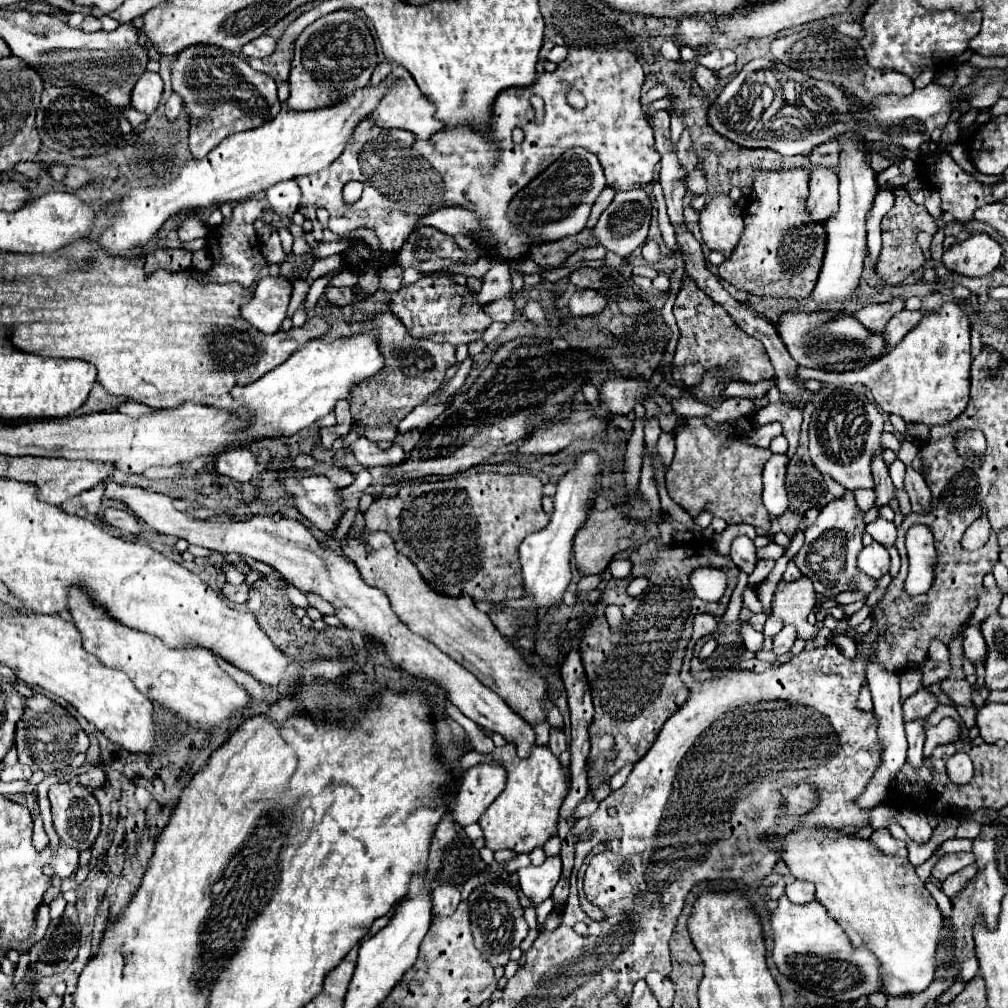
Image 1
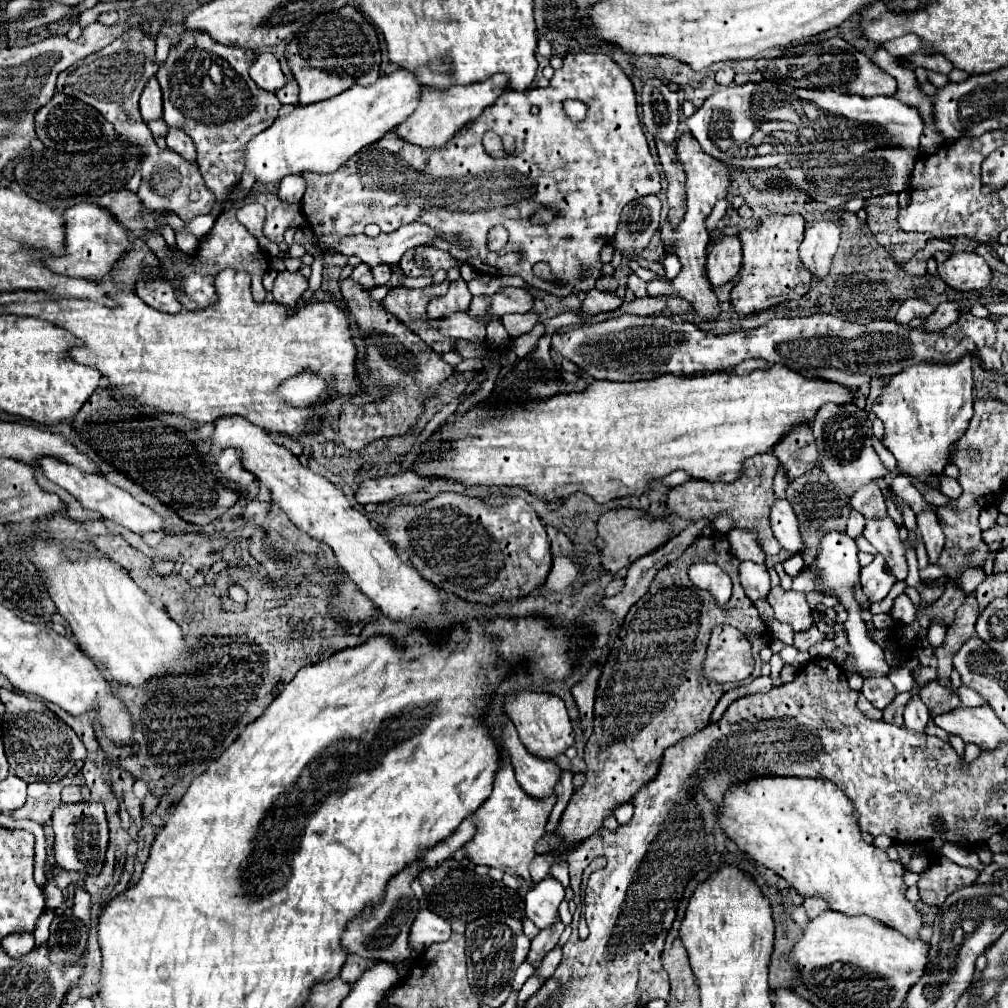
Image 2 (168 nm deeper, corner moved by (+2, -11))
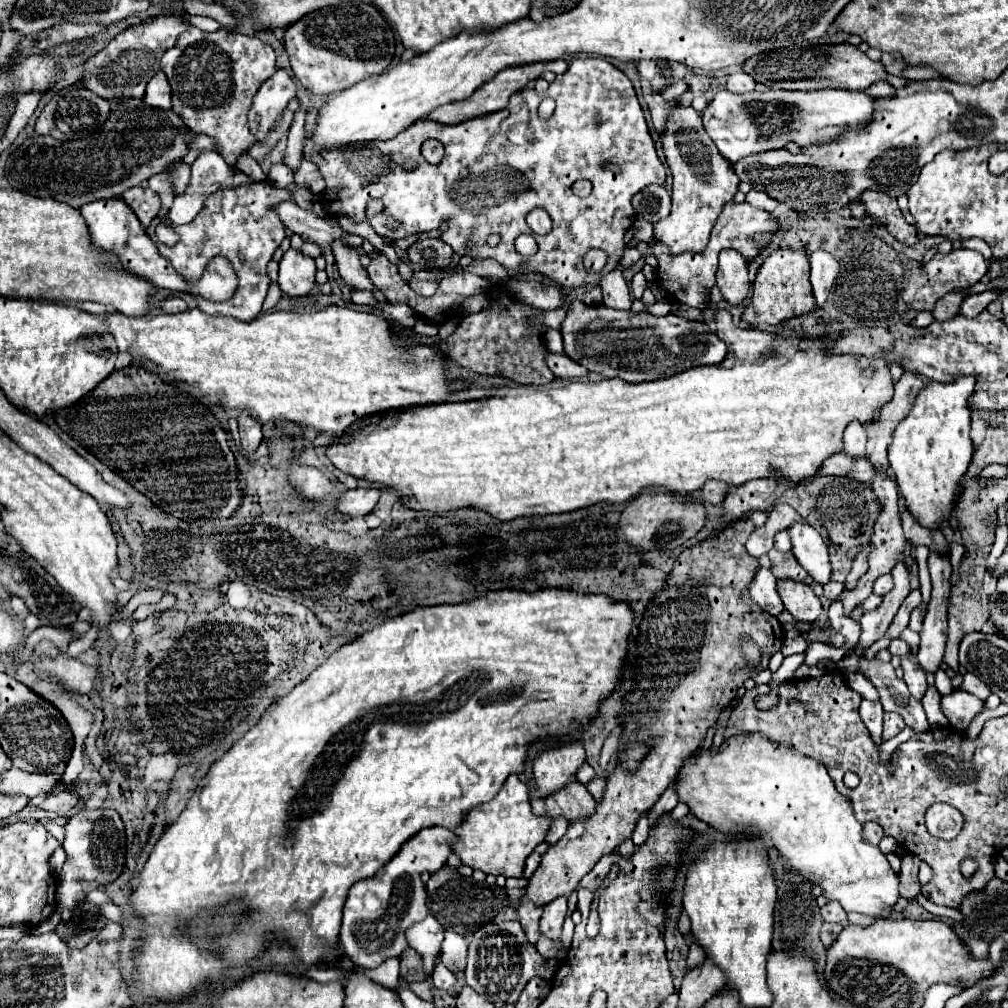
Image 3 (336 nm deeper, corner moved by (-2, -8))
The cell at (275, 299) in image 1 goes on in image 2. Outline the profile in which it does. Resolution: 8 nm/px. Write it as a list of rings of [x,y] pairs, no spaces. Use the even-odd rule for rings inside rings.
[[[279,272],[275,286],[273,286],[273,300],[283,304],[289,312],[293,312],[295,304],[299,302],[301,294],[307,290],[307,278],[301,272]]]

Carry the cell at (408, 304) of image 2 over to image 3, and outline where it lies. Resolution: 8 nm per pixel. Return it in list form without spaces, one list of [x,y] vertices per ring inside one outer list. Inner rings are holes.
[[[411,279],[409,287],[423,297],[431,297],[437,291],[437,281],[419,281],[419,279]]]

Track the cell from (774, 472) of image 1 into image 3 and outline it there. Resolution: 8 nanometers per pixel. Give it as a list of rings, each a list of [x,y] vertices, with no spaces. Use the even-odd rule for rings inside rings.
[[[795,521],[789,529],[789,537],[793,543],[793,555],[801,563],[809,575],[825,585],[831,575],[831,565],[829,565],[829,555],[827,555],[827,545],[821,539],[821,535],[807,523],[807,521]]]

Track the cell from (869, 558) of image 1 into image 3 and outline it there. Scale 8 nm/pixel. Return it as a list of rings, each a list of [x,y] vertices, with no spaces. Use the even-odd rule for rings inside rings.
[[[881,575],[881,577],[875,581],[875,585],[873,585],[873,593],[875,593],[875,595],[885,595],[891,587],[893,587],[891,575]]]

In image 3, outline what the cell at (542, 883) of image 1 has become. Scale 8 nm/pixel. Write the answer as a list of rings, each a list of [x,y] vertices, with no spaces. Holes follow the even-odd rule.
[[[557,897],[543,907],[543,917],[539,921],[539,931],[549,937],[557,939],[561,933],[561,925],[567,913],[567,897]]]

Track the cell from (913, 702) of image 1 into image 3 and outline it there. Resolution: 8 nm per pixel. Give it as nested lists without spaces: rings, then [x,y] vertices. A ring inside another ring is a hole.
[[[965,673],[963,675],[963,683],[961,683],[961,687],[957,687],[957,689],[961,689],[961,691],[967,691],[967,693],[973,693],[973,695],[977,695],[979,699],[987,699],[989,697],[989,687],[985,685],[985,683],[981,683],[973,673]]]

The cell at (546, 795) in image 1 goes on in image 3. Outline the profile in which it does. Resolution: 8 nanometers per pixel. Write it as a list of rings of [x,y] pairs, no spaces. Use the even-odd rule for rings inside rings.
[[[509,775],[501,791],[497,793],[497,797],[489,803],[483,803],[471,809],[467,817],[463,819],[463,823],[455,829],[455,833],[459,835],[459,841],[455,843],[453,851],[455,855],[459,855],[463,865],[469,865],[473,869],[499,875],[501,865],[503,865],[503,875],[513,873],[513,877],[523,877],[525,859],[533,853],[535,845],[539,845],[545,839],[551,821],[553,819],[545,815],[543,817],[533,815],[531,805],[529,805],[527,785],[519,781],[517,775]]]

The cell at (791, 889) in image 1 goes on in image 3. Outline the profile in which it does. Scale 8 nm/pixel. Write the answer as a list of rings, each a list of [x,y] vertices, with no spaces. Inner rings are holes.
[[[829,901],[827,905],[823,905],[823,907],[821,907],[821,915],[823,915],[823,919],[825,919],[825,921],[841,923],[843,927],[847,927],[847,925],[849,925],[849,921],[847,921],[847,913],[839,907],[839,903],[837,903],[837,901]]]

